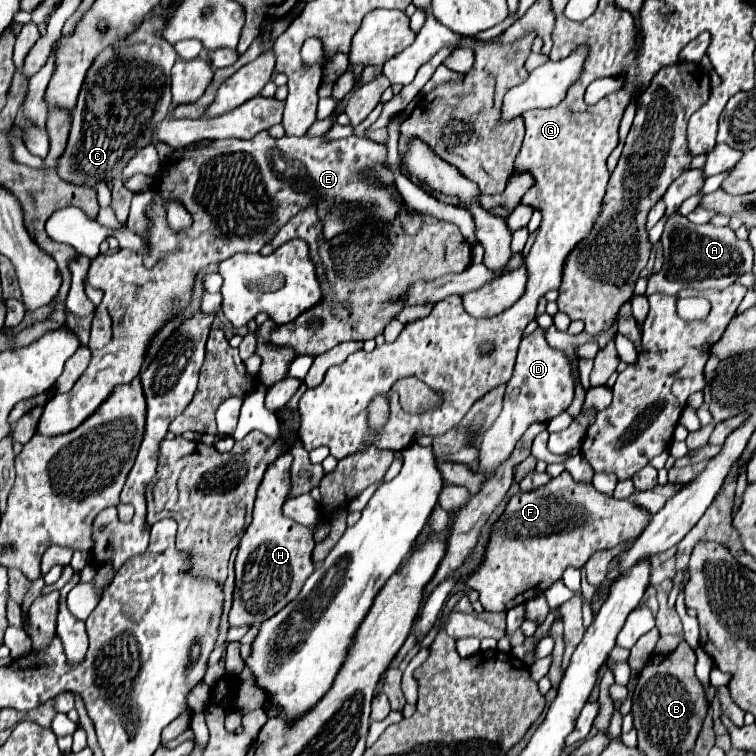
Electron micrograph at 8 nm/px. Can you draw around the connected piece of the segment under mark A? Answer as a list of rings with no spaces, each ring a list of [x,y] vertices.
[[[687,170],[683,176],[679,176],[665,192],[665,230],[661,236],[663,244],[663,268],[649,278],[647,296],[661,292],[669,296],[677,296],[679,290],[691,288],[691,290],[723,290],[731,286],[739,276],[751,272],[753,268],[753,248],[749,240],[737,240],[735,232],[731,228],[715,228],[715,226],[695,226],[685,216],[679,214],[681,202],[689,194],[701,192],[705,180],[703,170]]]

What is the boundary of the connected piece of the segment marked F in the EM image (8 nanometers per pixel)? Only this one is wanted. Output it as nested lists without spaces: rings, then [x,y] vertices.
[[[563,470],[557,478],[551,478],[551,482],[541,488],[511,496],[503,516],[493,526],[487,558],[467,578],[465,584],[479,592],[479,602],[485,606],[485,610],[507,612],[515,604],[523,602],[523,594],[527,590],[533,590],[541,584],[541,592],[545,592],[545,588],[549,588],[555,580],[563,576],[565,568],[569,566],[581,568],[597,550],[615,548],[621,542],[635,540],[639,532],[643,532],[643,528],[649,524],[649,520],[651,520],[651,512],[645,508],[639,508],[633,500],[615,500],[597,492],[589,484],[575,484],[571,474]]]

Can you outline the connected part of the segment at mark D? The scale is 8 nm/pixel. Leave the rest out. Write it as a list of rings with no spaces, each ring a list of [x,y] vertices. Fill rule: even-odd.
[[[537,328],[533,334],[525,336],[519,344],[519,354],[515,362],[515,372],[507,384],[503,412],[495,424],[485,432],[479,452],[479,468],[493,476],[495,470],[511,456],[517,440],[533,422],[549,422],[551,418],[565,412],[575,400],[575,378],[571,374],[571,364],[567,356],[553,350],[545,340],[545,330]]]

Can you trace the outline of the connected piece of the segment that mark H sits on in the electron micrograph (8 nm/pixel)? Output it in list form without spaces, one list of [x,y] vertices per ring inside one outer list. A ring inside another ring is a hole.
[[[281,454],[265,472],[257,490],[253,520],[245,530],[239,552],[235,558],[235,592],[233,606],[229,610],[229,626],[253,626],[263,624],[285,608],[301,592],[305,580],[315,570],[311,550],[315,546],[313,530],[285,518],[281,506],[289,496],[289,466],[293,454]]]

